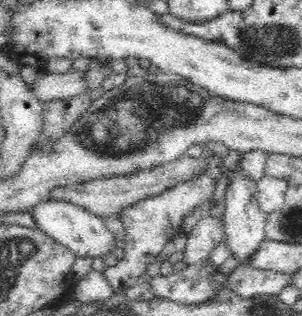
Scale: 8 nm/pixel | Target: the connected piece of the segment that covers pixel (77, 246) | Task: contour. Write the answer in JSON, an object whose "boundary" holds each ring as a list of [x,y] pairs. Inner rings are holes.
{"boundary":[[[47,198],[33,206],[31,214],[39,230],[68,247],[78,257],[104,261],[108,255],[119,253],[118,243],[116,243],[112,231],[108,231],[106,223],[98,215],[84,210],[83,207]]]}

